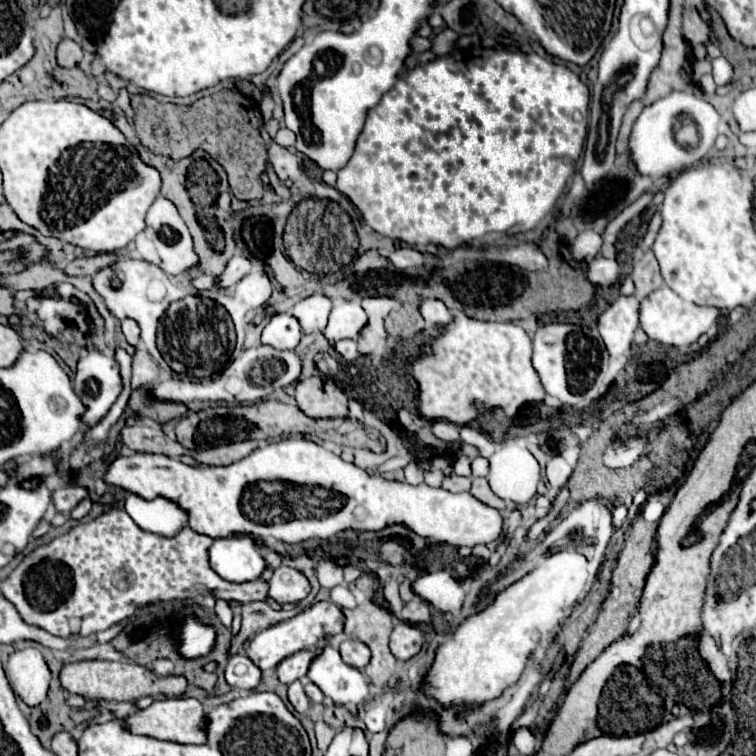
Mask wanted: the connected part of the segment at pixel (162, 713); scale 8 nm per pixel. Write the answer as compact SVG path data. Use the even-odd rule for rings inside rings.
M195 698L155 700L151 706L137 710L127 720L123 720L123 726L131 734L143 734L157 740L171 740L171 742L181 742L181 744L203 744L207 740L205 710L203 710L203 704Z

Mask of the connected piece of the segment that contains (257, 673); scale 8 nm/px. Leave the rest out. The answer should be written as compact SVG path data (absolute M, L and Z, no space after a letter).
M233 654L225 668L225 678L231 686L251 690L261 682L261 670L245 654Z

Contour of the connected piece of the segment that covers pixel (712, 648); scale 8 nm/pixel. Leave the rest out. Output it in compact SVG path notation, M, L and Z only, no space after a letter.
M699 636L699 644L697 644L697 650L701 654L701 658L707 662L709 670L713 672L713 676L721 682L721 688L723 692L727 694L729 688L731 688L731 674L729 674L729 668L727 668L727 660L723 658L721 650L717 648L715 640L709 638L709 636Z

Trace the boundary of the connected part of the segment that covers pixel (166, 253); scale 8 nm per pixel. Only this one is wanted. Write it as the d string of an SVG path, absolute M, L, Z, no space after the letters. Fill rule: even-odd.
M161 194L155 198L151 208L147 210L147 226L143 232L137 234L135 246L137 246L137 252L141 254L143 260L149 260L151 264L159 266L169 276L181 274L181 272L197 266L197 254L193 252L191 234L189 234L185 222L181 220L175 204Z

